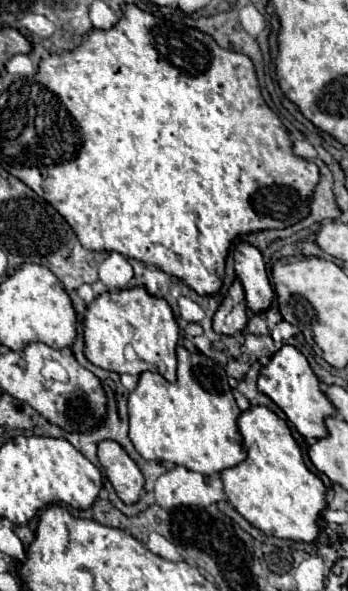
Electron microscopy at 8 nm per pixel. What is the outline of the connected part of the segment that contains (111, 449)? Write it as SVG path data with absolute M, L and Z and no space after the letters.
M112 440L98 444L98 460L122 502L136 504L144 490L144 478L136 462L122 450L122 446L118 446L118 442Z

